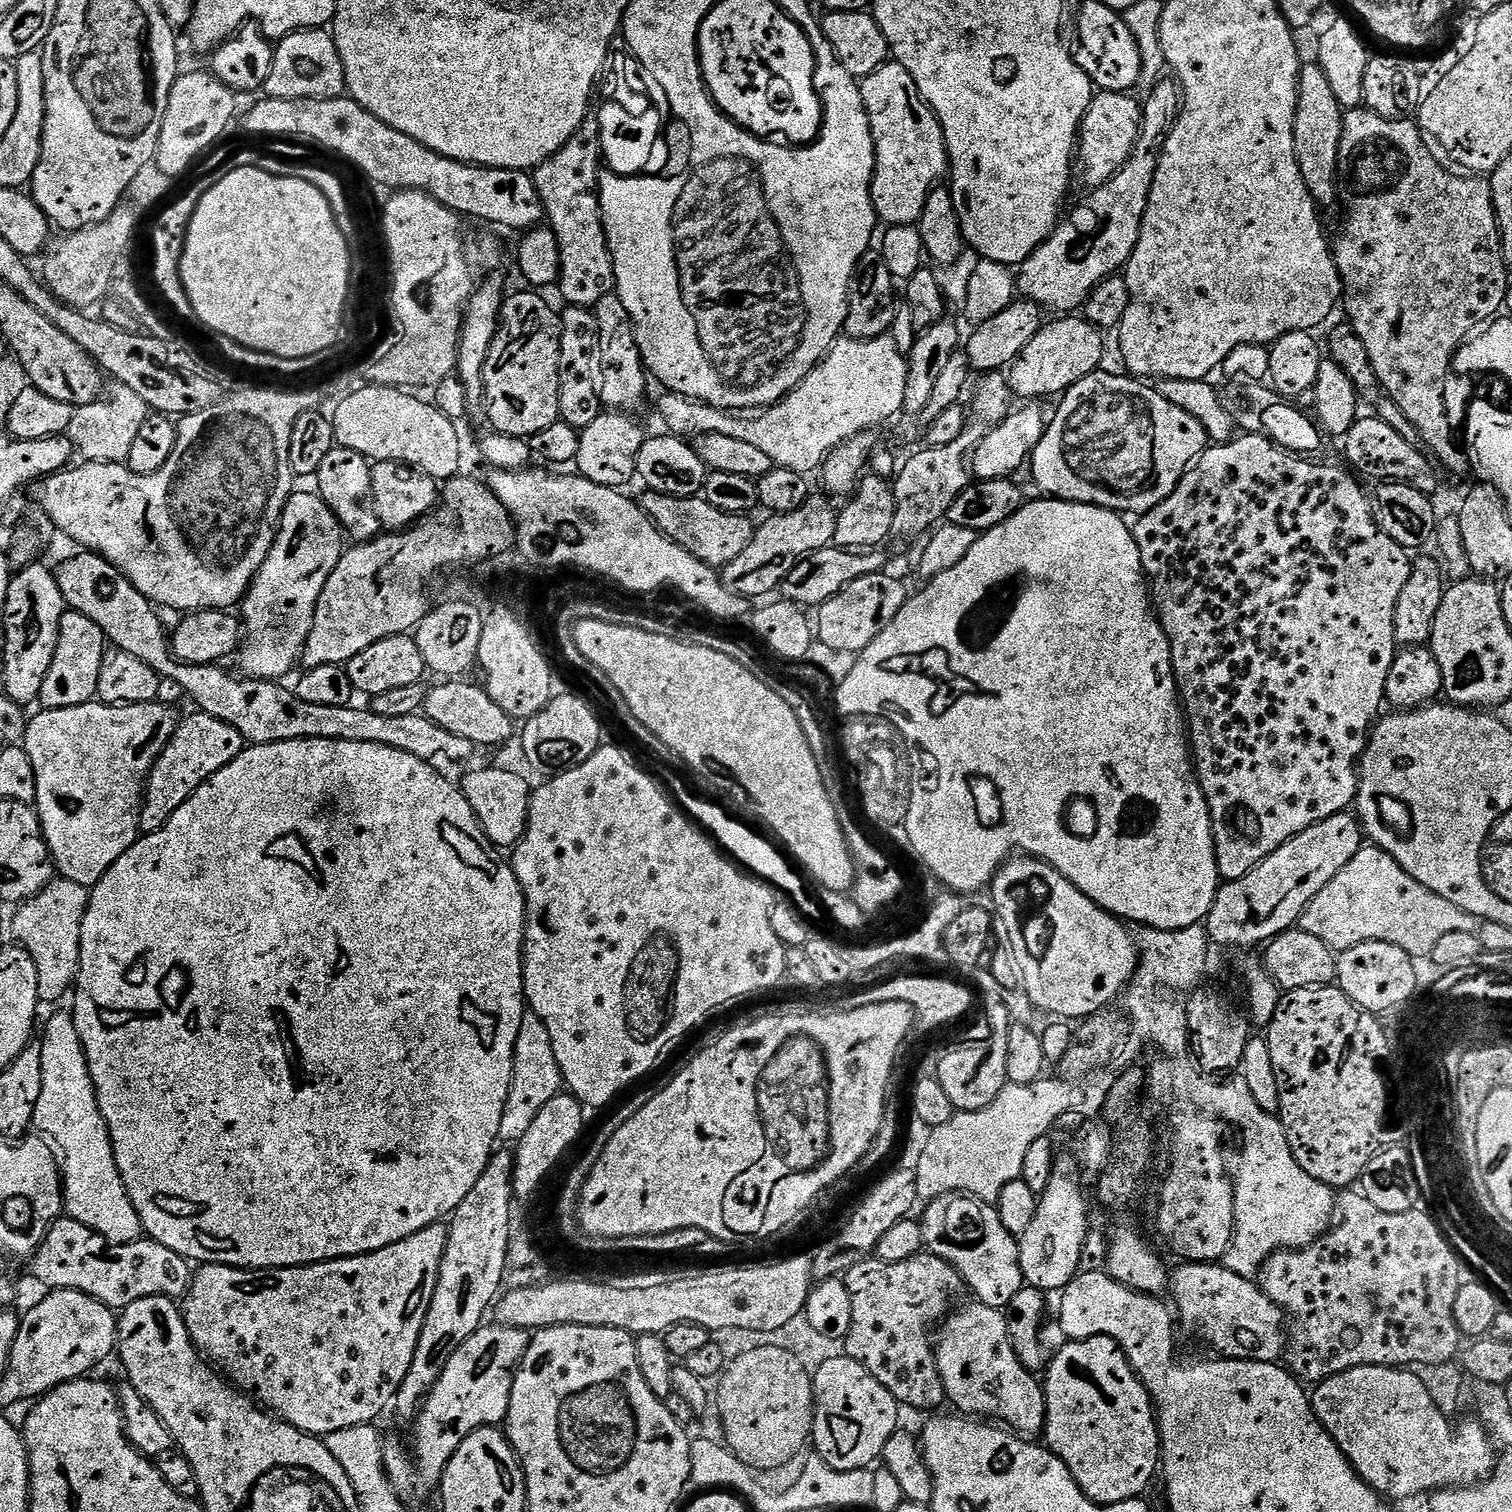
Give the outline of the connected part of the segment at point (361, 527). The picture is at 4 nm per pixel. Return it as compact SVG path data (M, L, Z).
M334 446L326 454L314 480L318 482L317 493L327 502L341 527L350 538L354 538L355 543L369 543L381 533L380 520L368 503L372 499L372 470L371 463L364 456L349 448Z

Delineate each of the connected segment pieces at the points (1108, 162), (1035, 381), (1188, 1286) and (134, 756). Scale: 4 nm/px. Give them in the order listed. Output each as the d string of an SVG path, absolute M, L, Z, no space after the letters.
M1103 90L1097 91L1092 97L1088 112L1080 122L1078 137L1078 176L1088 183L1089 189L1100 187L1120 171L1138 142L1142 104L1134 97L1126 92Z
M1064 314L1059 318L1052 318L1049 324L1047 321L1038 330L1038 334L1034 334L1034 338L1026 342L1026 350L1022 350L1022 354L1018 354L1018 358L1007 369L1006 375L1008 384L1012 387L1013 397L1020 399L1021 396L1021 401L1024 402L1040 402L1043 401L1043 396L1056 398L1065 393L1068 388L1081 382L1103 365L1100 363L1104 360L1104 336L1105 333L1101 329L1080 314Z
M1184 1262L1181 1268L1171 1273L1170 1296L1176 1299L1175 1311L1192 1328L1197 1328L1214 1347L1221 1357L1229 1360L1253 1360L1275 1364L1286 1351L1286 1317L1284 1311L1264 1293L1256 1280L1247 1280L1234 1274L1223 1263L1209 1262L1198 1264Z
M99 702L83 704L82 706L43 709L41 713L35 714L29 719L27 732L24 735L22 746L27 750L27 756L34 766L35 780L38 782L36 791L35 808L39 814L40 825L43 827L43 836L47 840L47 846L51 850L52 862L55 871L70 882L78 882L82 887L91 889L98 881L105 876L106 870L130 850L130 846L136 843L141 835L140 831L140 809L144 799L144 790L148 782L148 776L152 772L156 760L166 750L170 738L176 732L178 723L177 709L167 704L153 702L151 704L125 704L125 705L108 705Z

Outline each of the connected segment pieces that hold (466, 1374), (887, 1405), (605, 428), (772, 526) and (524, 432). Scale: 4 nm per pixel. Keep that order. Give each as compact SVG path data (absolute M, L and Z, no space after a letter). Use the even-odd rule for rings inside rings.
M488 1322L446 1362L432 1393L424 1401L414 1421L416 1433L412 1448L402 1441L389 1443L384 1449L384 1469L398 1498L409 1506L424 1504L437 1495L450 1458L474 1430L500 1426L507 1421L510 1396L516 1370L528 1353L530 1332L527 1328L511 1328L499 1322Z
M847 1354L822 1362L822 1366L811 1373L811 1378L814 1411L810 1444L815 1455L834 1466L834 1470L871 1469L883 1457L890 1434L894 1434L901 1423L901 1404L870 1370L866 1370L866 1366L854 1362Z
M604 410L598 418L594 418L594 422L590 422L590 426L579 429L580 441L574 461L575 471L590 482L598 482L598 486L617 490L623 489L625 487L623 484L635 481L638 450L642 450L646 432L632 420L635 419L631 415L615 410Z
M809 494L804 505L790 514L769 515L768 521L753 531L746 550L720 572L726 590L745 598L768 596L783 585L790 570L794 570L800 560L832 544L838 512L835 507L832 509L833 501L827 495L819 495Z
M536 290L516 292L505 299L502 323L488 351L484 367L484 399L491 431L501 436L531 438L560 420L558 410L558 354L560 353L560 312L552 309Z

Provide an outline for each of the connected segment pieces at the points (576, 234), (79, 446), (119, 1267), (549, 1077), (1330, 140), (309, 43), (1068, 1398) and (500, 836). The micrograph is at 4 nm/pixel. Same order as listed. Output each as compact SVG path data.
M589 118L582 122L558 154L534 170L546 224L558 238L558 250L562 254L558 289L564 295L563 303L574 308L595 309L602 298L613 295L616 287L612 252L608 248L600 209L600 168L600 124L595 118Z
M113 381L105 391L105 398L94 403L79 405L66 433L75 451L85 461L107 464L125 463L139 428L150 414L148 403L124 383Z
M61 1218L48 1231L42 1246L31 1257L32 1272L48 1290L71 1290L93 1296L107 1308L123 1310L142 1298L183 1298L192 1286L194 1268L157 1240L141 1238L133 1244L111 1244L82 1222Z
M525 1014L522 1018L522 1030L518 1030L514 1078L506 1100L506 1110L502 1112L500 1140L521 1140L534 1123L538 1110L542 1110L542 1106L546 1106L550 1098L561 1095L564 1087L564 1075L560 1072L558 1058L554 1058L554 1042L550 1042L550 1030L546 1030L546 1022L542 1022L542 1018L537 1016Z
M1305 63L1300 69L1300 85L1298 86L1298 106L1294 118L1294 146L1298 158L1298 170L1302 170L1302 178L1321 209L1327 210L1338 200L1338 146L1342 142L1342 126L1345 109L1340 107L1338 98L1334 98L1334 89L1319 63Z
M305 30L290 34L275 45L274 66L263 91L274 98L333 100L344 96L344 67L331 31Z
M1109 1336L1074 1340L1065 1345L1060 1353L1056 1352L1051 1357L1042 1380L1046 1398L1046 1422L1042 1436L1046 1447L1066 1462L1066 1470L1074 1474L1074 1482L1078 1482L1082 1494L1095 1504L1117 1504L1143 1497L1152 1479L1155 1476L1157 1479L1162 1464L1158 1417L1151 1394L1130 1366L1118 1342Z
M480 768L465 778L462 791L486 838L490 838L490 842L501 850L515 849L524 837L524 831L528 829L534 788L533 785L528 785L527 778L508 768Z

